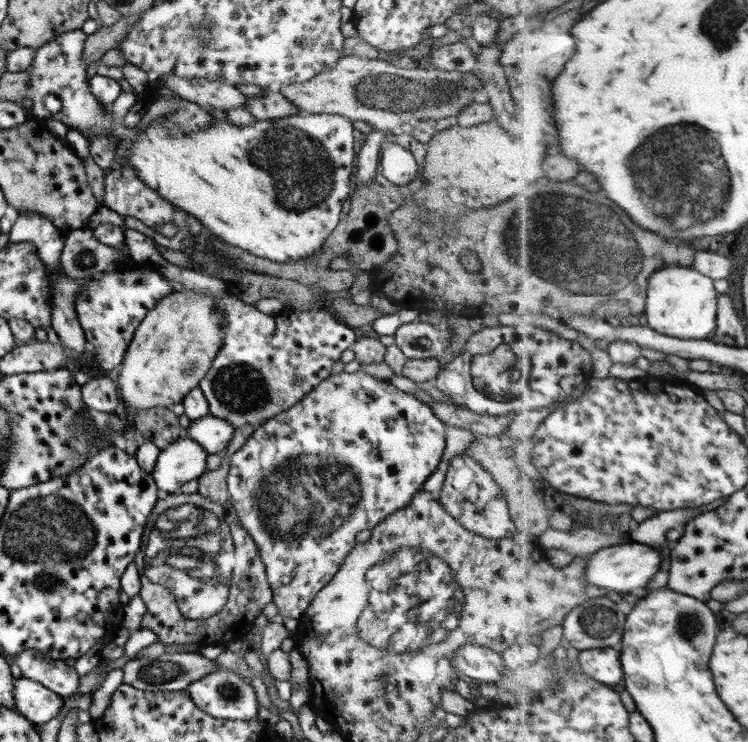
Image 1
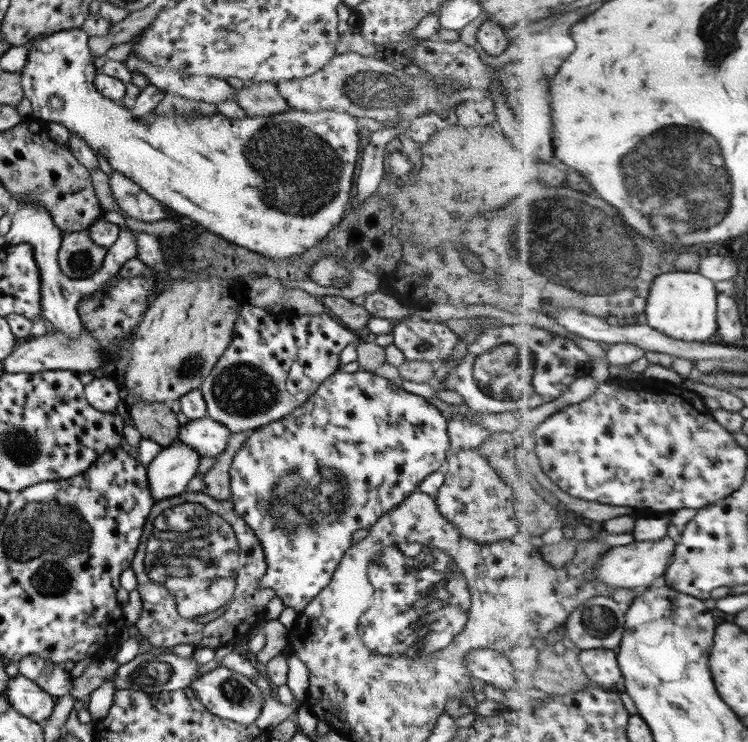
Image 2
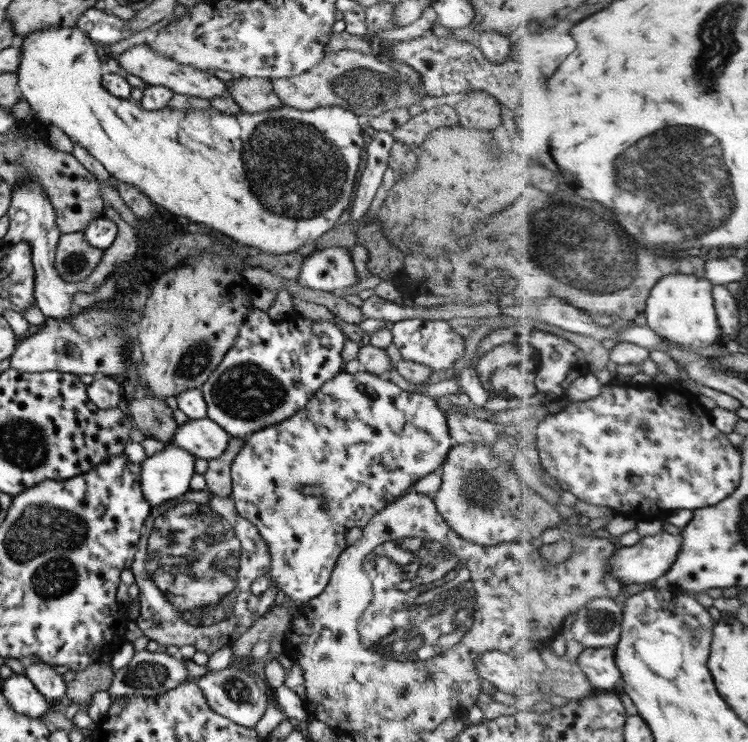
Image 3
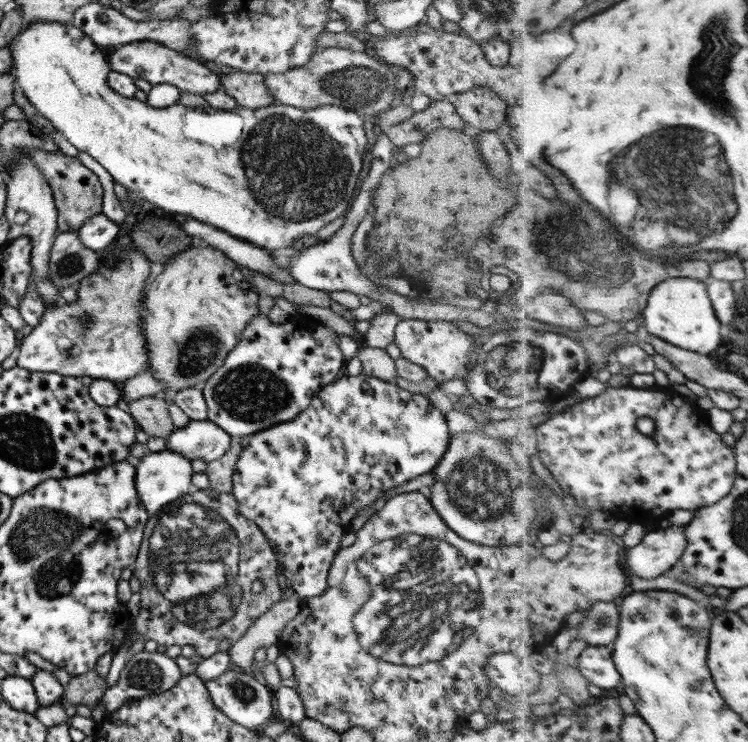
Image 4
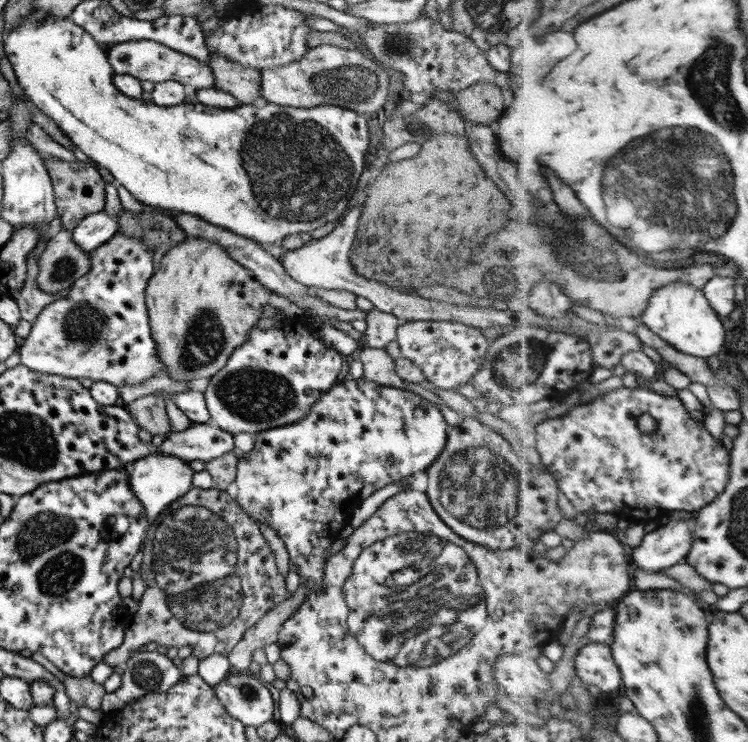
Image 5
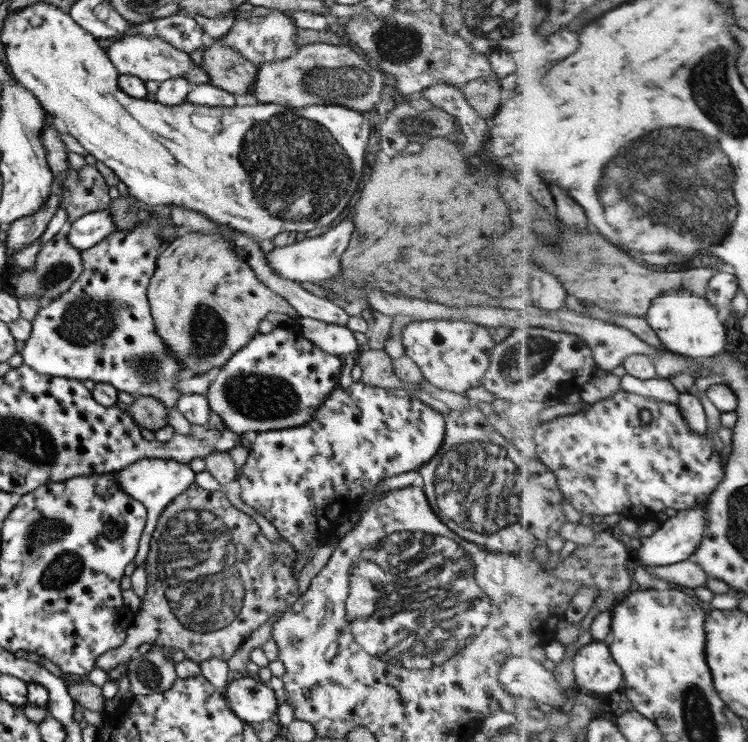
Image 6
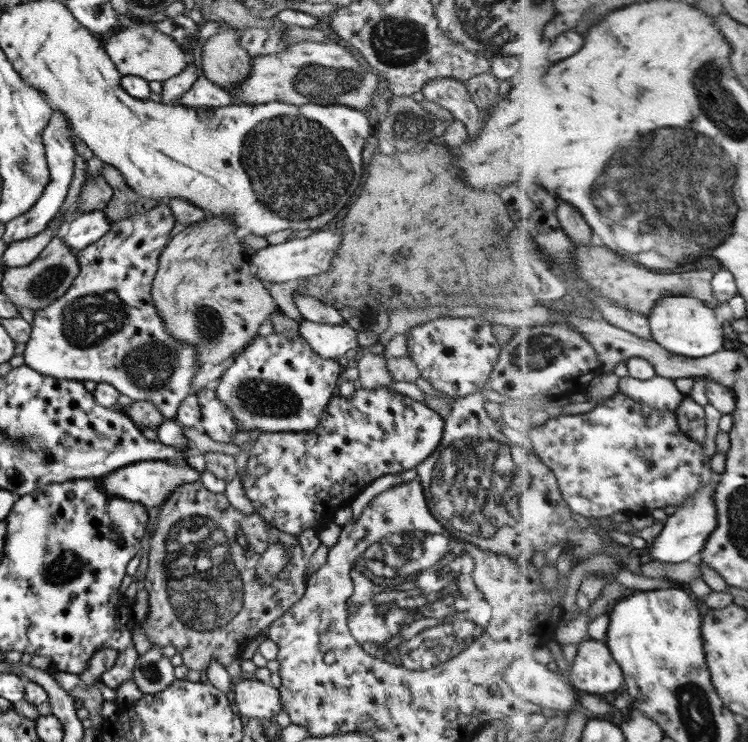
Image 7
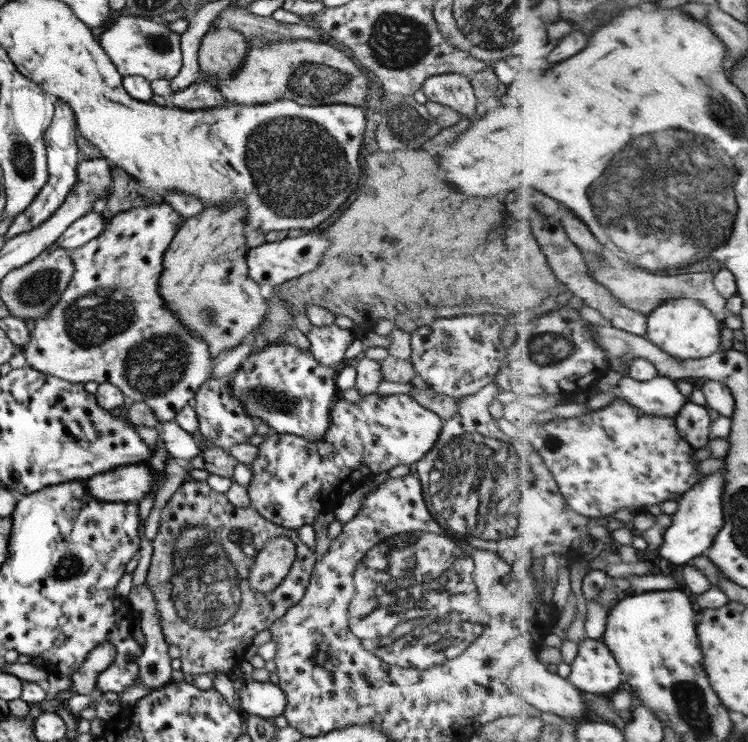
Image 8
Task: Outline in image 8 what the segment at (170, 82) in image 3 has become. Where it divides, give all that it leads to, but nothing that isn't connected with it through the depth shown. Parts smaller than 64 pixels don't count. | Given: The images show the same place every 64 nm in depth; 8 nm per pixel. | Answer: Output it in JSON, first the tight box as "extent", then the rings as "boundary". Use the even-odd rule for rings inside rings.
{"extent":[97,12,183,80],"boundary":[[[124,12],[114,14],[108,25],[97,31],[97,40],[111,63],[124,76],[142,76],[146,80],[171,80],[183,65],[181,34],[170,30],[168,24],[148,16],[130,15]]]}

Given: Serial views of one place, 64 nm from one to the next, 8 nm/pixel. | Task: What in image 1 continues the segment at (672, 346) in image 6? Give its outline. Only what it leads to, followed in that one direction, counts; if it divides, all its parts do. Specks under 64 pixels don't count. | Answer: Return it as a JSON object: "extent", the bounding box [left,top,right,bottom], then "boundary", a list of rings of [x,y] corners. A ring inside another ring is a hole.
{"extent":[648,265,719,340],"boundary":[[[666,265],[651,277],[648,294],[649,326],[662,334],[683,340],[707,340],[719,330],[719,298],[714,278],[695,267]]]}

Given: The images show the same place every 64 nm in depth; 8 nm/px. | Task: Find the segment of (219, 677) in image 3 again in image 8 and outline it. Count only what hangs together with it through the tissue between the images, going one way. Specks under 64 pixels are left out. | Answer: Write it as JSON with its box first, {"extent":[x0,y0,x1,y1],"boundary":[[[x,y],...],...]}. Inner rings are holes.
{"extent":[239,678,286,718],"boundary":[[[247,678],[240,688],[239,710],[246,717],[256,715],[264,718],[276,717],[284,714],[286,695],[284,691],[271,682],[262,683]]]}

